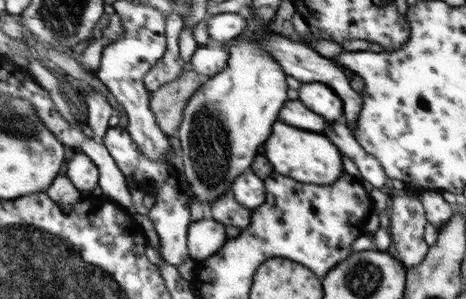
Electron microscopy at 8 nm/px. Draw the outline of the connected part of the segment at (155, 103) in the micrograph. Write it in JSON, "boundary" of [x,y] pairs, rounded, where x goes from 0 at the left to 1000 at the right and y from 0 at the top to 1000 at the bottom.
{"boundary":[[[401,227],[384,264],[363,281],[350,281],[324,311],[320,361],[333,381],[341,428],[363,458],[380,452],[391,415],[401,344],[427,291],[436,288],[440,254]]]}

